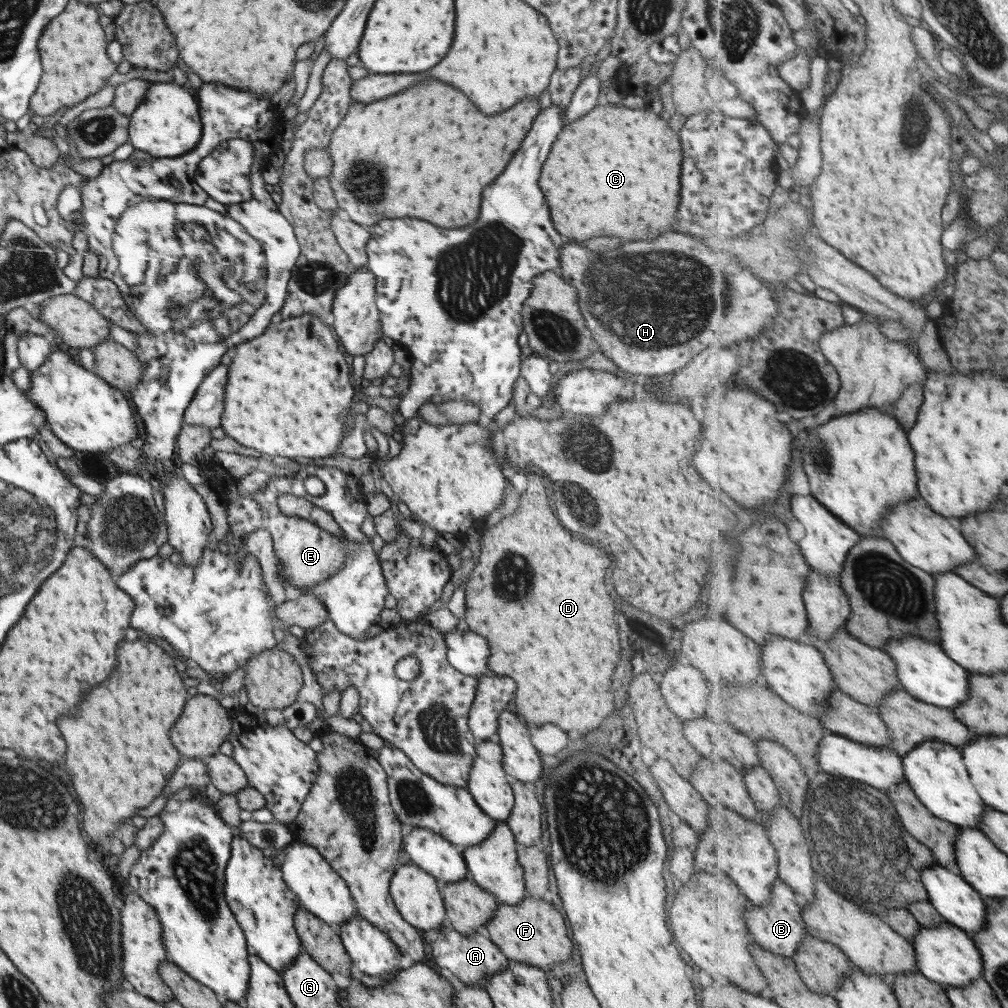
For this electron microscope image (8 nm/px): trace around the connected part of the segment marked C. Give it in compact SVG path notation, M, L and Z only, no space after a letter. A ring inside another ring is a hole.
M598 103L587 114L583 114L581 118L573 120L571 124L567 124L559 134L557 140L551 144L551 150L547 154L547 160L541 166L541 176L537 180L545 202L549 206L549 214L551 214L551 222L553 228L559 232L561 236L568 239L573 238L577 242L589 240L593 236L617 236L619 240L653 240L657 238L661 232L667 232L671 228L671 224L675 222L675 208L679 204L679 166L681 164L681 146L678 134L675 134L669 127L667 122L661 119L659 115L654 114L648 108L641 110L633 110L620 104L619 106L611 103Z

